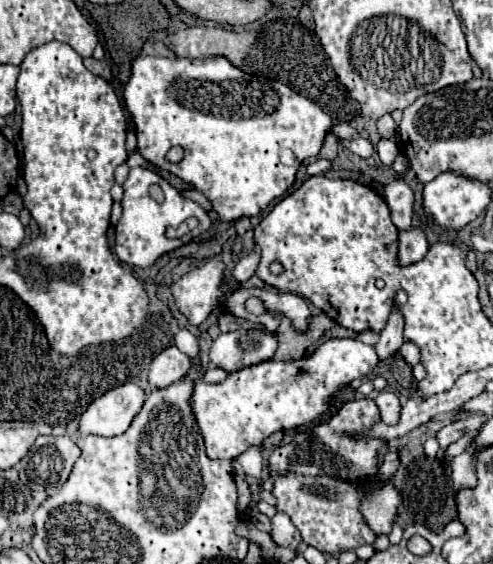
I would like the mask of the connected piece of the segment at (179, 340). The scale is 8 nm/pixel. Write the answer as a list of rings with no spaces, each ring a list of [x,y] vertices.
[[[180,329],[176,335],[174,335],[174,343],[176,343],[176,347],[180,349],[180,351],[186,351],[192,359],[194,359],[194,363],[198,365],[198,339],[196,339],[196,335],[194,333],[190,333],[188,329]]]

